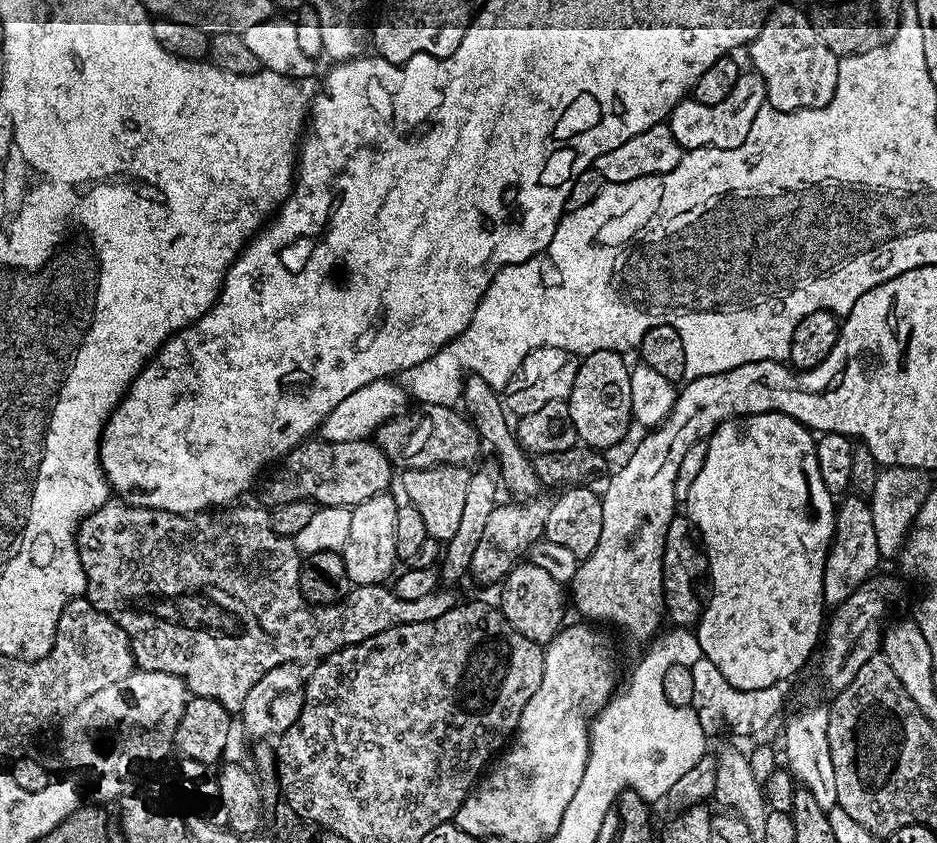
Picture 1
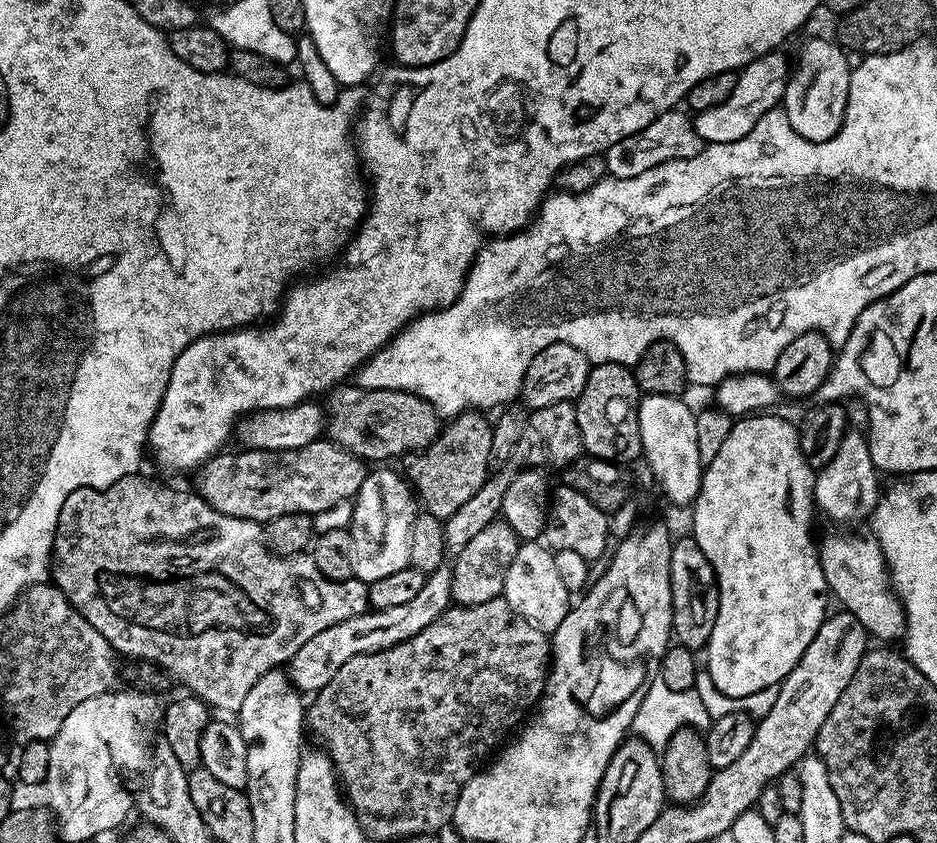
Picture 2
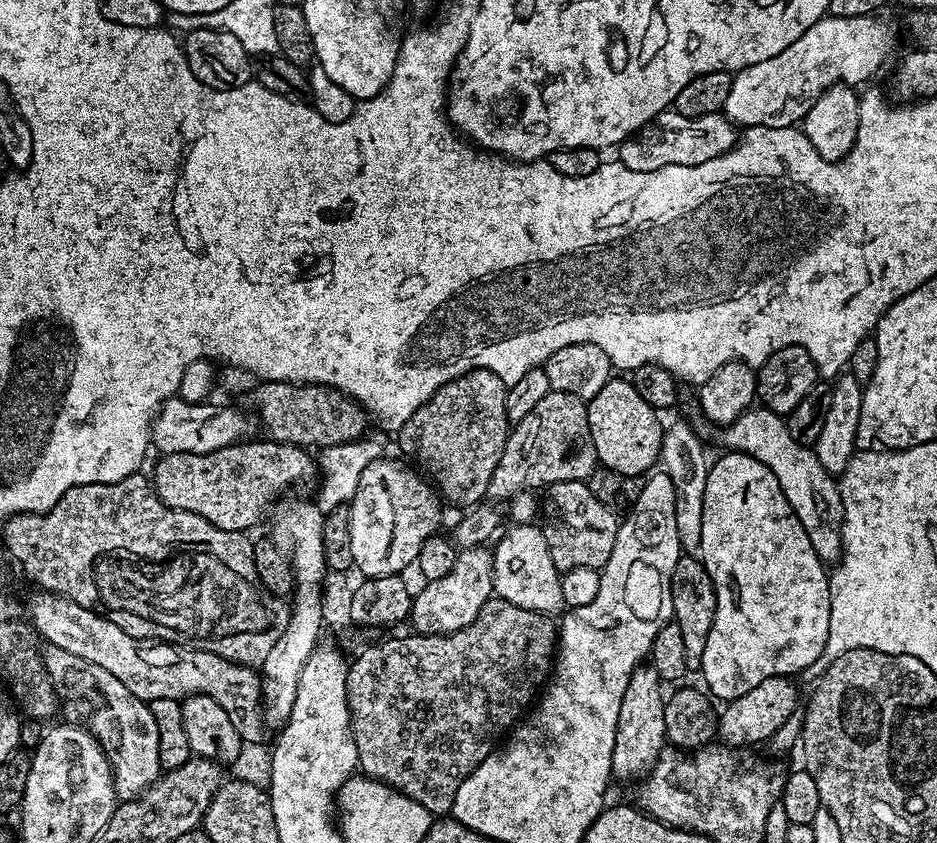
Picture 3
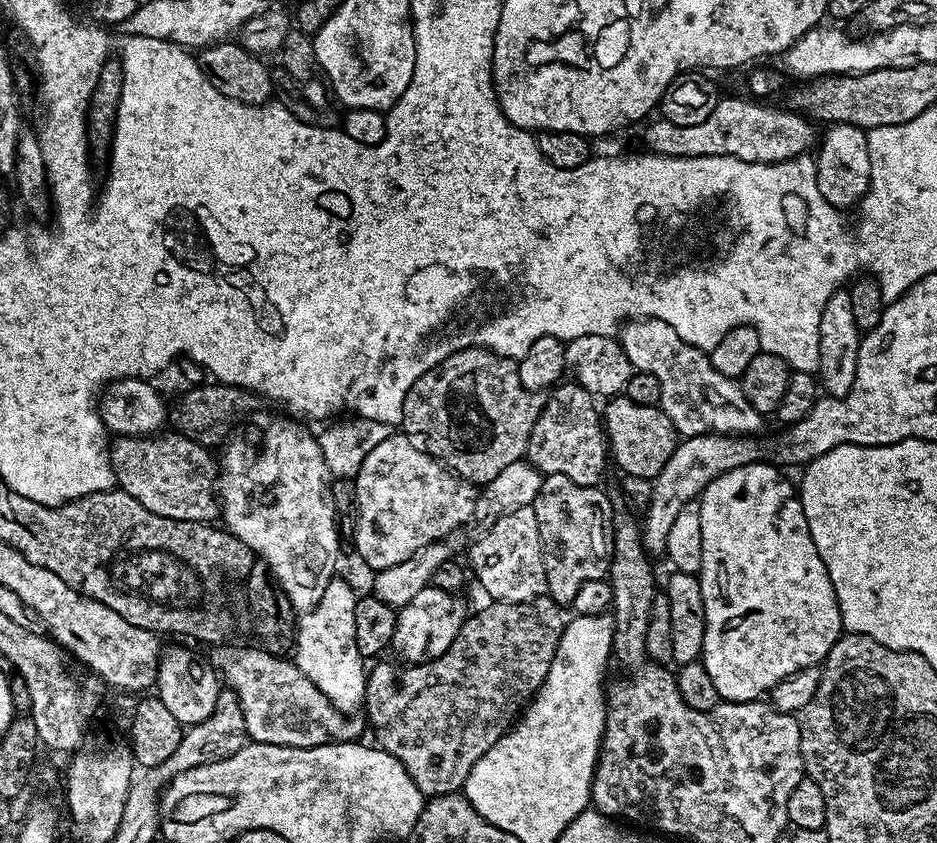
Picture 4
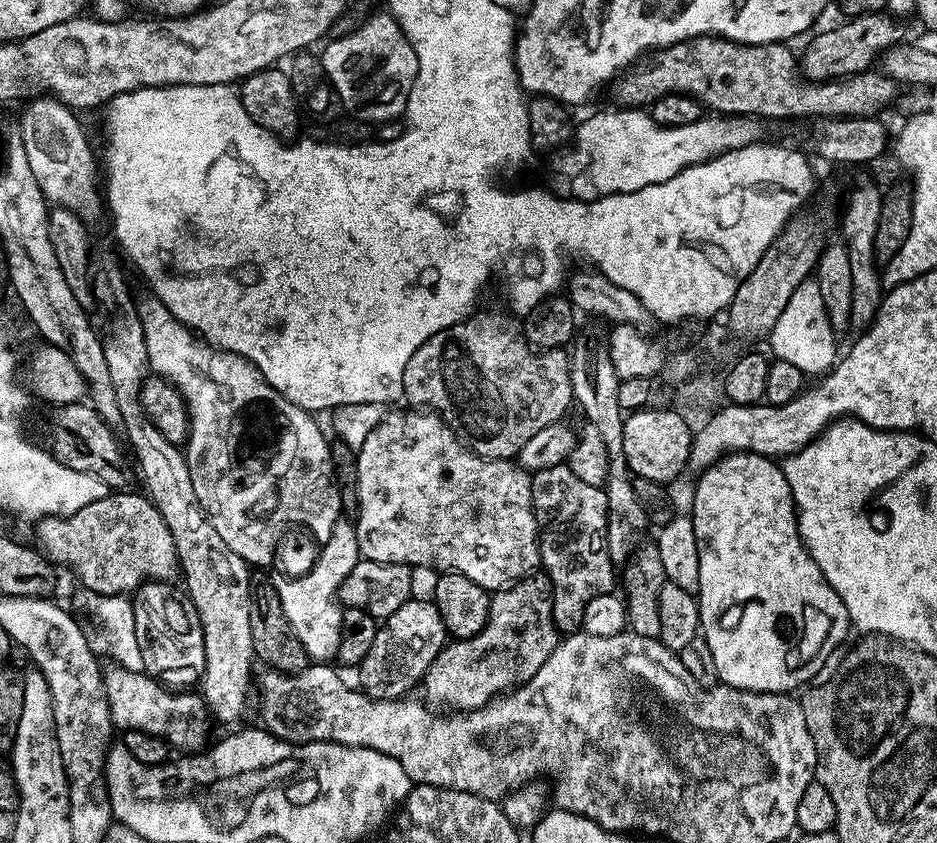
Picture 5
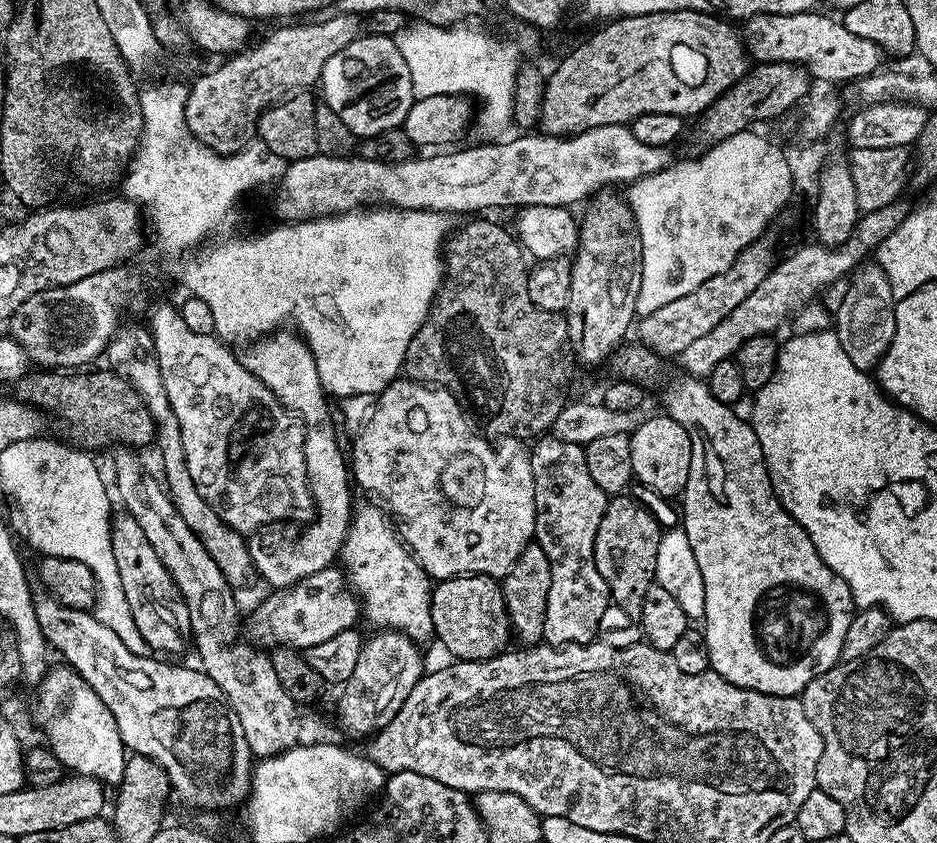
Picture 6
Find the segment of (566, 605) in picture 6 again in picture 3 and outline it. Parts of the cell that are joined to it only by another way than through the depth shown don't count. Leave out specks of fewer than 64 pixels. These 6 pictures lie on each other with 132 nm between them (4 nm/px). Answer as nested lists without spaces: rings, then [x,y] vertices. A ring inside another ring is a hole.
[[[585,481],[548,485],[542,496],[542,520],[543,518],[545,525],[543,524],[542,531],[548,543],[550,558],[561,574],[578,566],[599,569],[604,567],[610,558],[610,550],[614,550],[618,516],[606,506],[602,506],[602,502],[594,498],[594,494],[590,494]]]

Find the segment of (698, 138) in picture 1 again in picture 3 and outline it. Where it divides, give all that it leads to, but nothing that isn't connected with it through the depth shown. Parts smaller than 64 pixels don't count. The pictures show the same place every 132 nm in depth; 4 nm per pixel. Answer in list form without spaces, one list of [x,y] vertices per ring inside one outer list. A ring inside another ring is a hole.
[[[825,14],[798,42],[790,42],[782,54],[774,54],[774,58],[766,58],[766,62],[754,62],[754,66],[742,69],[732,77],[730,94],[726,94],[726,102],[722,114],[733,125],[741,129],[750,128],[790,128],[799,125],[810,106],[827,88],[835,84],[861,86],[884,64],[884,59],[896,48],[896,32],[879,15],[855,16],[842,18]]]

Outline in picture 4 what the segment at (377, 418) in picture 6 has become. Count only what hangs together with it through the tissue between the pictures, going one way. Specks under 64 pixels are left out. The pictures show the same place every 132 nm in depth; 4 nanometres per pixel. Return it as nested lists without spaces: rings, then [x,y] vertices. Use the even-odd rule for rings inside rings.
[[[393,434],[390,438],[386,438],[386,442],[374,446],[374,450],[370,450],[370,454],[366,454],[366,462],[362,462],[362,466],[354,478],[356,482],[356,510],[354,513],[354,541],[356,540],[356,544],[354,544],[354,551],[364,557],[375,570],[398,566],[398,562],[406,562],[406,558],[410,558],[410,554],[418,554],[418,550],[422,550],[424,544],[447,537],[453,530],[459,529],[456,527],[460,524],[460,516],[455,512],[455,508],[456,503],[460,500],[460,487],[462,487],[460,477],[451,468],[431,456],[421,445],[419,448],[416,444],[419,443],[407,434]],[[519,508],[506,514],[494,526],[483,533],[484,536],[472,549],[467,549],[472,559],[472,568],[480,579],[480,584],[496,602],[517,604],[534,600],[548,591],[546,570],[544,569],[544,551],[540,545],[538,518],[534,510]]]

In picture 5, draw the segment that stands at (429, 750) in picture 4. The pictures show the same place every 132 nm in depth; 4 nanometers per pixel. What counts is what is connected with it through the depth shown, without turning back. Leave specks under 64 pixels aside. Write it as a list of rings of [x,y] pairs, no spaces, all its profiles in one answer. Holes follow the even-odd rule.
[[[537,570],[523,580],[491,593],[488,621],[478,634],[445,643],[422,681],[423,699],[432,706],[445,704],[448,707],[445,709],[460,714],[473,712],[534,678],[557,643],[552,583],[547,574]]]

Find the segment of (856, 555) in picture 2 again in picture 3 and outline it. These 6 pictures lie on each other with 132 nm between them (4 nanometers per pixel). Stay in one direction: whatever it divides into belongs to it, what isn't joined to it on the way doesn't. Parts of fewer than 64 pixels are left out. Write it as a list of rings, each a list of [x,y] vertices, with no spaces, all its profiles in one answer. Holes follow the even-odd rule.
[[[753,406],[733,424],[721,427],[719,432],[721,449],[758,458],[758,462],[762,462],[762,466],[778,478],[778,486],[782,486],[786,502],[790,502],[798,522],[802,522],[802,530],[806,530],[806,538],[810,538],[810,546],[814,546],[818,558],[825,562],[839,561],[844,550],[840,537],[840,527],[844,521],[840,489],[822,462],[818,462],[815,451],[807,444],[794,442],[787,419],[763,406]]]

